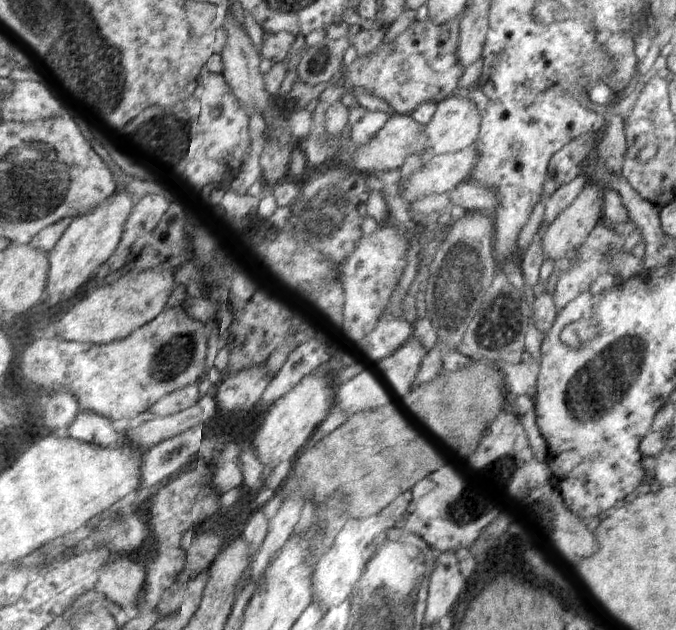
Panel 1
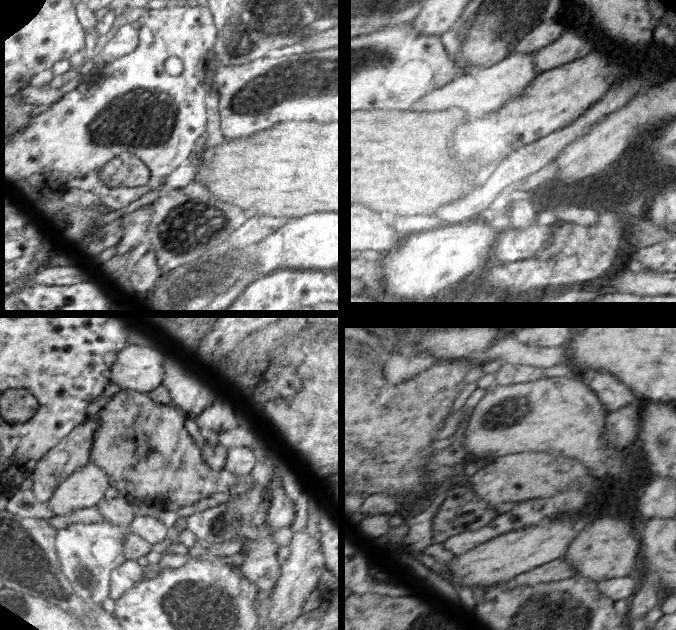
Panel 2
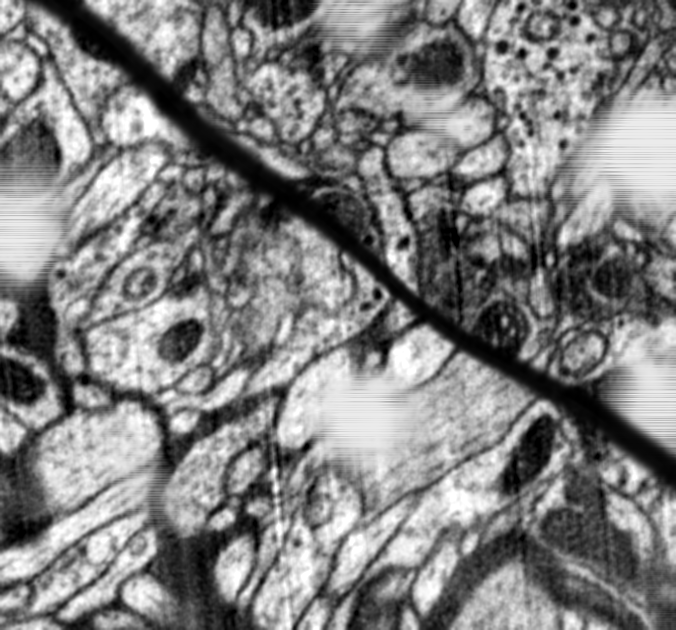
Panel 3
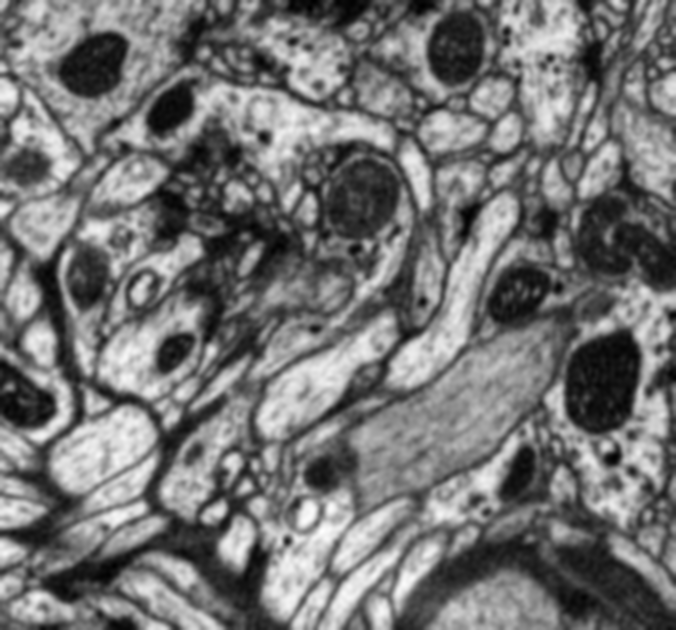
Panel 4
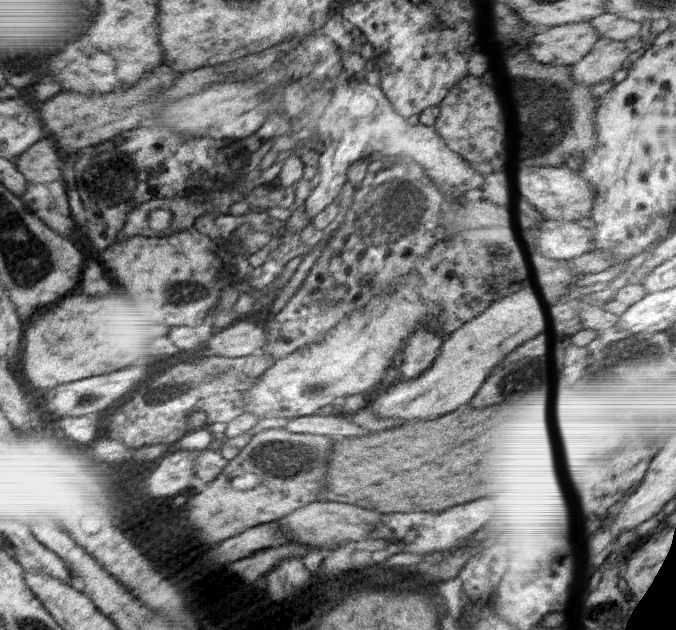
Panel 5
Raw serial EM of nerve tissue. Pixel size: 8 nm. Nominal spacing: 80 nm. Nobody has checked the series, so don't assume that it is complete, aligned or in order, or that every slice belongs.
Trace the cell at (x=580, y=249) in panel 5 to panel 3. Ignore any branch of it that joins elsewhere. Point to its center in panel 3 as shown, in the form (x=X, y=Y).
(x=488, y=160)

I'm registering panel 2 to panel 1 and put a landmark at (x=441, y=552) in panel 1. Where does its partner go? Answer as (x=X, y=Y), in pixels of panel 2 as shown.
(x=435, y=30)

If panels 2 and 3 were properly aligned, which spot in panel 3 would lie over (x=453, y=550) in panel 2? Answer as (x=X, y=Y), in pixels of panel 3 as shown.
(x=152, y=185)

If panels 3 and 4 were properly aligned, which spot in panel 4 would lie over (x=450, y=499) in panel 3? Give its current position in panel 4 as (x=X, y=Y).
(x=434, y=513)

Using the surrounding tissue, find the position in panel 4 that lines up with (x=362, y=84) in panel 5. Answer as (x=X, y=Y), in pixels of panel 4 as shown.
(x=248, y=87)

